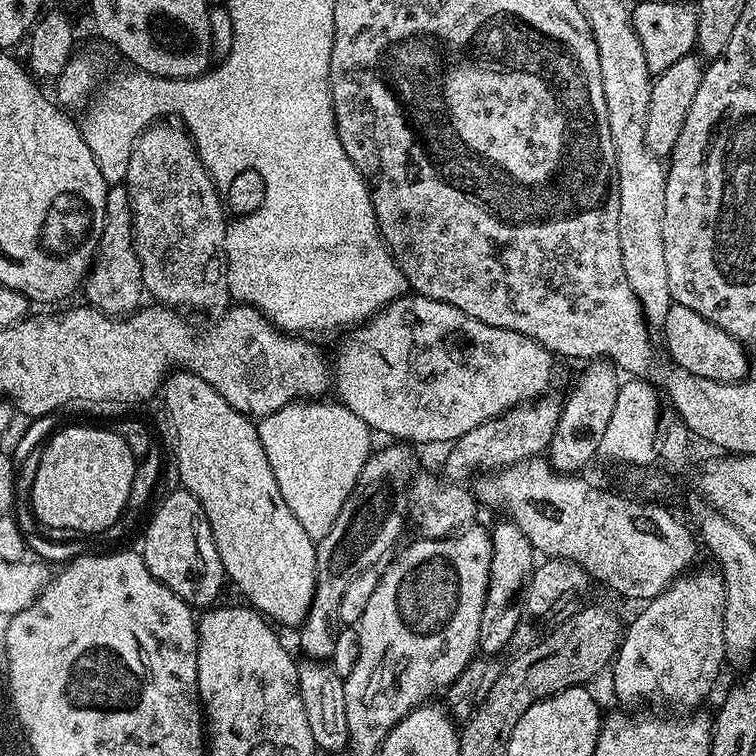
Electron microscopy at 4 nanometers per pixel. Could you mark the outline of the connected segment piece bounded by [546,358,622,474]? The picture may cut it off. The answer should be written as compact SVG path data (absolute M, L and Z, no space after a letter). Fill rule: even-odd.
M603 358L589 361L584 372L577 380L570 396L565 398L560 409L560 421L554 430L546 459L558 472L580 474L584 467L597 458L602 446L602 436L606 426L610 426L610 417L614 414L618 390L621 386L619 371L611 361Z

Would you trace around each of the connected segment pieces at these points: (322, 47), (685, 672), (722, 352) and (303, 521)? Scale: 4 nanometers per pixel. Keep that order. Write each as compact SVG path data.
M324 28L324 36L316 36L316 44L288 44L288 60L284 64L268 64L268 60L260 60L256 56L256 72L252 72L252 48L248 52L240 52L240 48L248 48L248 44L236 44L236 56L232 60L223 57L228 68L219 68L209 71L207 74L190 80L165 80L163 76L152 76L148 72L139 70L127 70L121 76L116 76L104 89L99 89L98 95L91 101L88 113L82 122L82 131L86 146L90 146L90 154L94 154L94 162L102 173L102 178L111 186L113 184L124 184L128 176L128 158L136 143L143 134L144 129L149 127L157 118L172 118L168 116L180 116L179 123L186 129L200 161L206 166L206 170L213 174L228 172L235 174L242 170L254 170L262 174L262 182L266 182L266 198L262 198L262 206L245 216L235 217L229 223L226 230L226 258L228 259L228 295L233 301L241 305L257 308L258 311L269 320L275 328L289 334L307 334L316 338L319 332L336 332L339 328L351 329L353 326L363 325L368 319L394 302L399 296L409 291L408 279L402 274L397 266L392 252L384 244L380 236L380 227L374 214L372 199L368 193L368 181L364 175L356 169L354 162L346 158L346 150L342 150L342 142L338 138L336 119L332 113L332 95L328 89L328 75L330 74L330 50L328 49L328 28Z
M715 567L699 568L675 580L658 598L647 601L629 624L627 621L610 665L612 688L622 703L656 699L696 710L711 694L720 667L726 664L722 634L726 586Z
M672 304L662 325L664 344L672 355L671 363L682 370L690 370L690 374L698 374L702 378L717 380L723 384L735 384L747 377L748 356L745 345L735 340L726 330L714 326L706 318L694 314L681 304Z
M312 398L307 402L293 402L287 404L282 410L263 417L256 424L262 442L262 450L266 450L266 458L270 462L270 470L274 470L274 478L278 478L278 490L282 490L282 498L286 498L286 506L290 506L290 514L294 514L294 518L298 518L302 530L310 536L313 542L318 542L322 538L326 538L326 534L330 534L330 526L334 526L334 518L338 518L346 498L350 498L350 490L354 490L354 486L358 482L358 474L362 474L362 466L367 462L374 448L372 445L373 433L366 426L366 422L362 422L362 418L358 418L358 414L354 414L342 403L331 402L332 404L327 404L326 401L327 399L324 398Z

